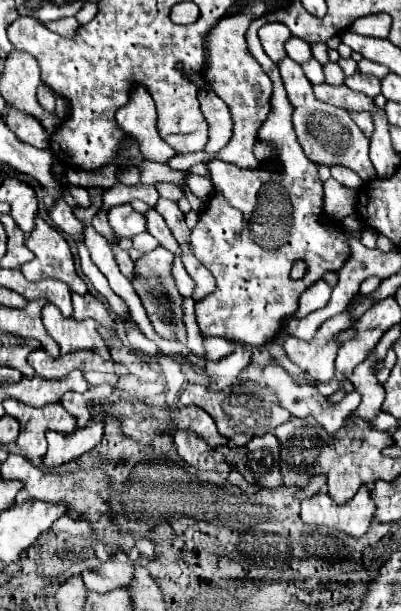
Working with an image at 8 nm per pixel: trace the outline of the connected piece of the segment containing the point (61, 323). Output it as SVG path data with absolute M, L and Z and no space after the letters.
M54 304L44 306L42 320L48 334L60 344L60 354L100 348L102 336L98 334L94 320L78 322L74 318L64 318Z

